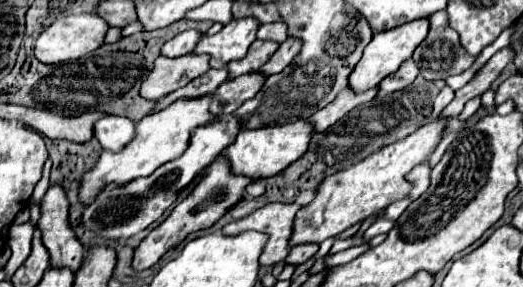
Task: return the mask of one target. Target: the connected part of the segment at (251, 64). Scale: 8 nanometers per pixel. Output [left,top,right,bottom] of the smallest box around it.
[228,39,280,79]

